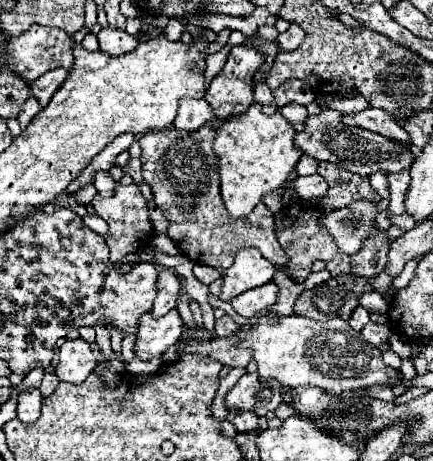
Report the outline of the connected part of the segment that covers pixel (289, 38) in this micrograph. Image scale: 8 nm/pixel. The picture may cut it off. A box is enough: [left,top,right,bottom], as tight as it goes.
[276,24,304,52]

